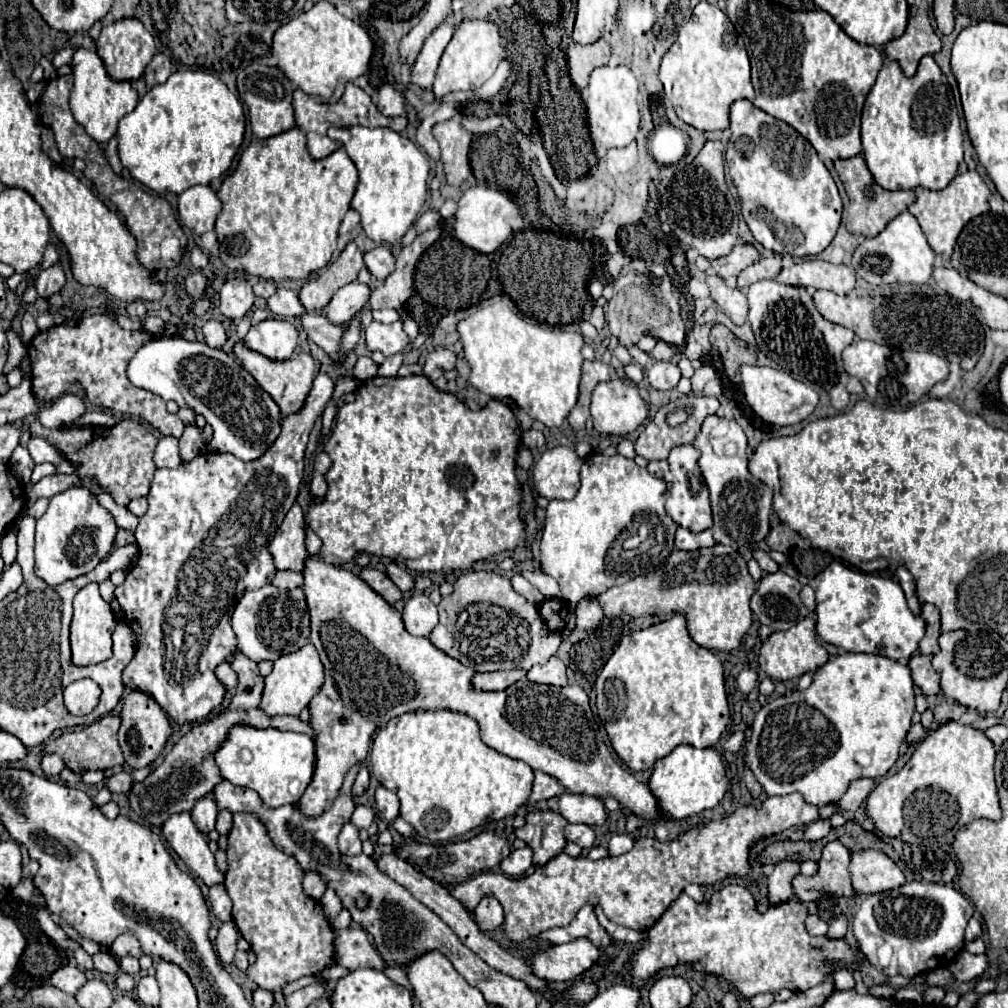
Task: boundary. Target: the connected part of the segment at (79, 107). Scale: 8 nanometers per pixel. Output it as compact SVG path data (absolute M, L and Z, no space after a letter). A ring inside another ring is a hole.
M79 48L73 56L71 68L75 78L71 90L71 112L75 120L87 130L89 136L93 136L99 144L107 144L109 138L117 132L117 122L137 106L139 96L129 82L119 82L109 78L103 60L99 58L97 52Z

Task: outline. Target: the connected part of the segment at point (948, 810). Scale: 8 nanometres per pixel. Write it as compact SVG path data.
M959 722L939 726L915 748L899 772L881 778L869 794L867 818L873 822L875 834L879 838L901 838L907 844L951 844L955 832L965 824L977 818L999 820L1001 808L993 764L993 742L981 730Z

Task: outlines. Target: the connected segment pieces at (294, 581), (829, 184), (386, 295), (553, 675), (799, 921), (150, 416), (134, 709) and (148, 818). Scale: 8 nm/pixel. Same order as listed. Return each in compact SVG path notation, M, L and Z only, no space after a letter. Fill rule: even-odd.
M277 572L273 578L273 584L277 588L285 588L285 590L293 590L303 586L303 574L299 572Z
M737 100L731 106L731 130L733 136L727 144L725 160L729 164L731 180L739 192L741 200L741 214L753 232L755 240L763 244L763 248L785 254L785 248L791 256L817 256L823 252L841 222L843 203L837 184L825 164L819 160L815 148L809 144L807 138L803 138L795 128L791 128L787 122L781 122L767 112L755 108L749 100Z
M433 228L419 234L409 246L403 246L401 254L397 256L395 272L383 282L383 286L375 288L371 294L371 308L401 308L414 290L414 272L416 264L423 252L439 238L441 230Z
M551 656L545 664L533 666L527 672L527 678L537 684L551 684L551 686L567 686L567 674L565 674L565 664L557 658Z
M739 884L721 888L703 904L681 894L661 920L647 930L647 940L633 964L633 976L645 980L663 968L685 962L695 970L725 976L739 994L753 998L761 992L777 994L781 988L803 992L821 984L827 974L835 974L841 968L859 970L859 952L851 948L845 938L809 936L805 916L807 908L799 900L769 906L769 910L761 914L755 908L751 892Z
M103 314L85 318L81 324L75 324L75 326L61 324L61 326L49 328L47 332L39 332L29 344L33 394L39 400L51 402L63 396L71 382L79 382L87 394L87 400L93 406L139 416L147 420L155 430L159 430L163 436L179 438L185 428L179 416L169 414L165 408L165 400L159 398L157 394L131 386L125 374L127 362L133 358L135 350L139 350L139 346L143 346L143 342L149 342L151 338L155 338L151 332L145 332L145 330L127 332L111 316L103 316ZM83 340L85 340L85 346L83 346Z
M131 690L123 696L123 710L121 710L121 728L119 728L119 746L125 756L125 764L129 768L145 768L151 764L159 752L163 750L167 738L171 736L173 726L161 706L153 700L151 694L143 690Z
M231 710L225 714L215 716L213 720L207 720L203 724L195 724L187 734L181 736L181 740L173 746L173 750L163 758L163 762L143 780L133 784L129 796L131 810L141 816L151 826L163 826L163 822L177 812L189 812L191 806L207 796L215 784L219 784L223 778L219 774L219 768L215 764L213 752L223 742L227 730L233 724L249 724L255 728L279 728L279 730L293 730L307 736L313 736L313 730L307 722L301 722L297 716L267 716L263 710Z

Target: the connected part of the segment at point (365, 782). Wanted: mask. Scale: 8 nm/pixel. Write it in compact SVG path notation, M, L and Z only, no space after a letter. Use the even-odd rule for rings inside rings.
M363 766L363 768L359 770L359 774L357 774L357 778L355 778L351 796L353 796L353 798L355 798L355 796L361 796L367 788L369 788L369 772L367 772L367 768Z

